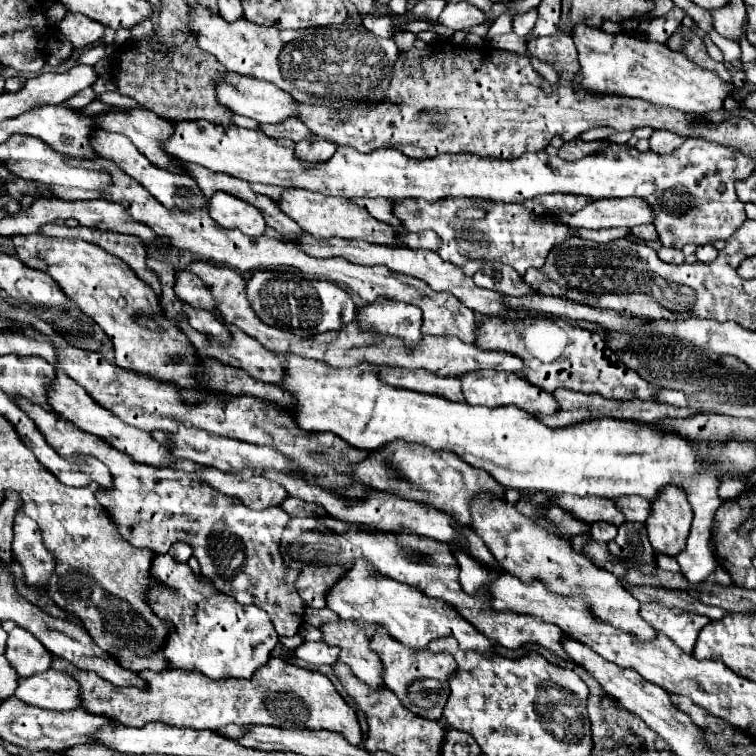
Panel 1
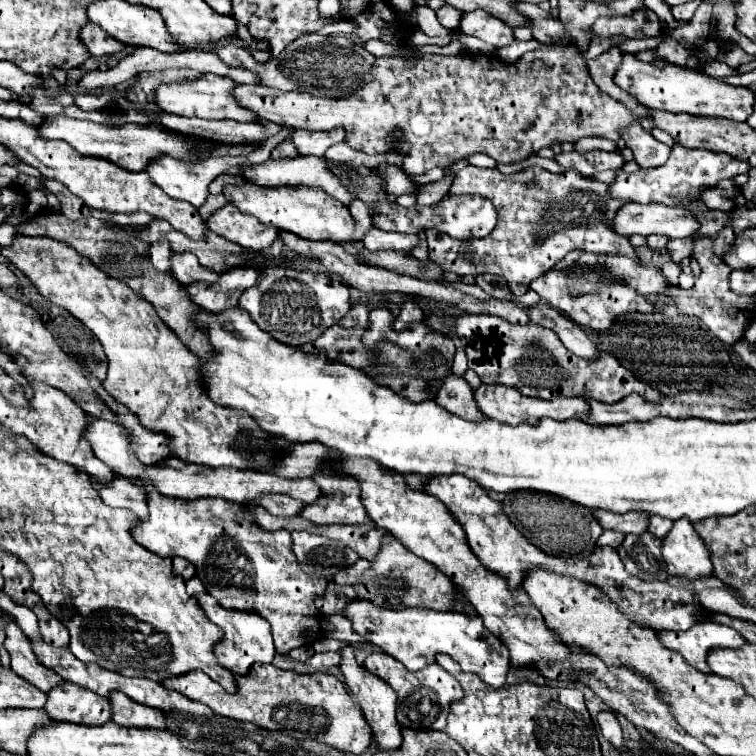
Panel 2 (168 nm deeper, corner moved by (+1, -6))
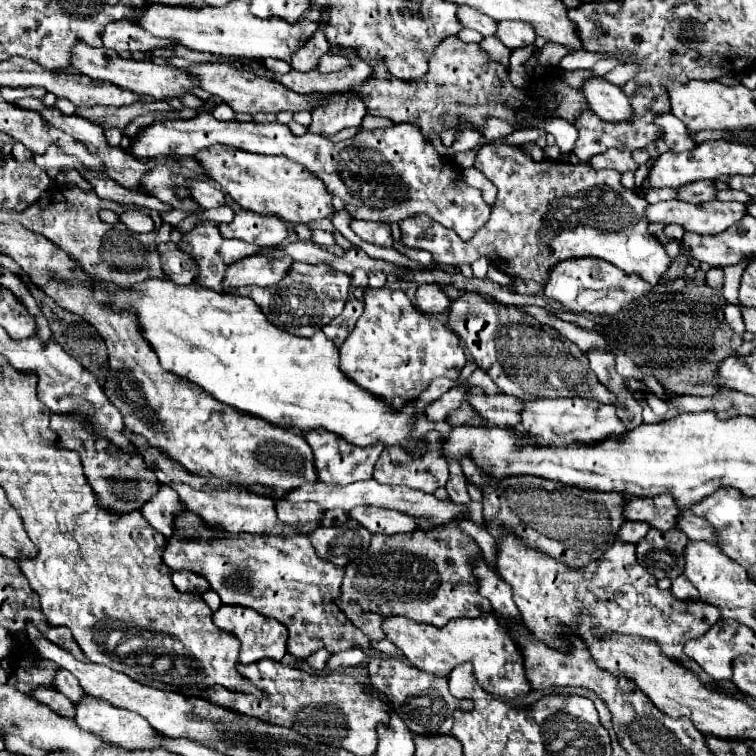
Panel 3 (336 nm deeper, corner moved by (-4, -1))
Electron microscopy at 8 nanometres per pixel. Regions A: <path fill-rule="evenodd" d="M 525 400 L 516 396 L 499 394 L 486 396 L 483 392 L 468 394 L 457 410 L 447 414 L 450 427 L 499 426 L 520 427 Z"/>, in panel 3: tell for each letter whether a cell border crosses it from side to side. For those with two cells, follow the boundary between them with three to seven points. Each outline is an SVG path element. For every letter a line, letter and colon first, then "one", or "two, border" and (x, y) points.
A: two, border (467, 398), (473, 409), (485, 423)

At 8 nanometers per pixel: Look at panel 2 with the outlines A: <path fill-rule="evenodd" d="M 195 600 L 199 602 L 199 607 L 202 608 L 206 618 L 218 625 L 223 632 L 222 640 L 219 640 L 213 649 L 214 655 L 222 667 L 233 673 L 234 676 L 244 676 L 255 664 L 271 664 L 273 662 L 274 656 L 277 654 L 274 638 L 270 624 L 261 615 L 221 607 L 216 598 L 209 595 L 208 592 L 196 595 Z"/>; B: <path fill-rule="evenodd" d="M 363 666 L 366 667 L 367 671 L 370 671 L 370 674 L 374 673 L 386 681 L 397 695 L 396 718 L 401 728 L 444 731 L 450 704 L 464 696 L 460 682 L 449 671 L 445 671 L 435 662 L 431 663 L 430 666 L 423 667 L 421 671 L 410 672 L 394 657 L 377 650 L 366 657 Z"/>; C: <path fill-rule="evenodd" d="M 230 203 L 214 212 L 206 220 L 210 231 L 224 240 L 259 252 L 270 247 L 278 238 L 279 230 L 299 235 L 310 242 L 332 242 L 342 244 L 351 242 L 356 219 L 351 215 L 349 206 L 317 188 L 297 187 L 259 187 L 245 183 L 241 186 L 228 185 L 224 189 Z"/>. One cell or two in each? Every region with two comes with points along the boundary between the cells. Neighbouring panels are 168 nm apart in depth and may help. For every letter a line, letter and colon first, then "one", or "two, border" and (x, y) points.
A: one
B: one
C: two, border (230, 202), (243, 212), (252, 214), (261, 222), (272, 224), (278, 230)

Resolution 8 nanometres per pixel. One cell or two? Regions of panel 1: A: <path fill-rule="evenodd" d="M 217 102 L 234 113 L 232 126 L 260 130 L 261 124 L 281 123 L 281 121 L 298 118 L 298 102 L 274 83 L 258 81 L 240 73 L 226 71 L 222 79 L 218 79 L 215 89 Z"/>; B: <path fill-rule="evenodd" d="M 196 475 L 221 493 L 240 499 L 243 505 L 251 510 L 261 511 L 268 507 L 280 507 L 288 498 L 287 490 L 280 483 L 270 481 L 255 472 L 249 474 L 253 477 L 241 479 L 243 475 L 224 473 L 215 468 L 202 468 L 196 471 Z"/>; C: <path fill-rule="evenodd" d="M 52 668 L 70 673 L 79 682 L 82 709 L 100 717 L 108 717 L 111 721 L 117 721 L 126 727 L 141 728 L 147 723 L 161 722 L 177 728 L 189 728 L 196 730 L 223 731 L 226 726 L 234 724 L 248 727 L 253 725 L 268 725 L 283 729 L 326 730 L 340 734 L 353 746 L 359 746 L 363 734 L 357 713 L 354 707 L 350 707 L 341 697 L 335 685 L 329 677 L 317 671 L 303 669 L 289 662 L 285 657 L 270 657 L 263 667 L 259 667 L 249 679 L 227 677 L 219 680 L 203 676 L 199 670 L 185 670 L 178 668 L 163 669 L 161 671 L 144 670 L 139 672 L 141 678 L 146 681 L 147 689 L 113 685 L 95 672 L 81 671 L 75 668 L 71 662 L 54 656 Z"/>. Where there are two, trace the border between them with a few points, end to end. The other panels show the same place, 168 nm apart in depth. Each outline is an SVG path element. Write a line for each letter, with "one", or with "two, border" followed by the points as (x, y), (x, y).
A: two, border (234, 114), (243, 114), (254, 118), (260, 124)
B: one
C: one

